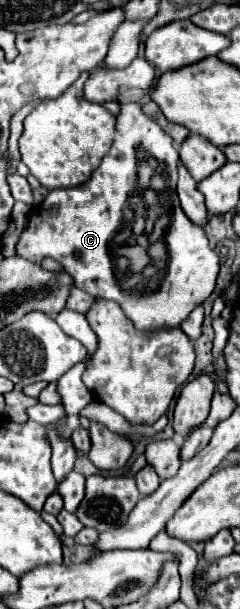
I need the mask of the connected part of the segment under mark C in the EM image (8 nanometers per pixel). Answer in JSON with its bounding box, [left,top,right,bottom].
[17,103,219,331]

